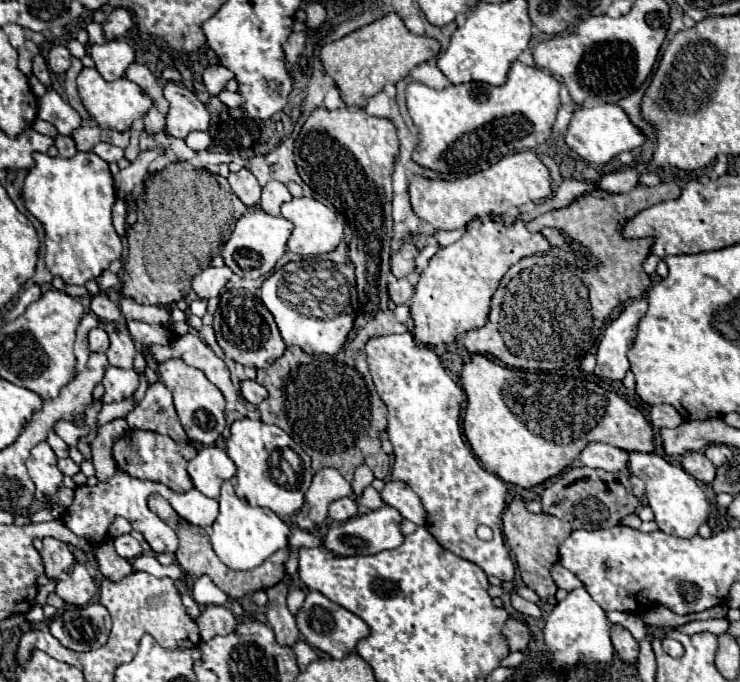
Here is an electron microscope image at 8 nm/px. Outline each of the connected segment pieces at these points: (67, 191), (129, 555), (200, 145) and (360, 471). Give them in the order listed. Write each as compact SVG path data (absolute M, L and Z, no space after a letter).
M35 153L35 167L29 169L25 183L23 183L23 201L27 211L39 219L45 227L45 261L47 269L53 273L53 277L61 277L65 283L83 285L89 279L95 279L101 275L111 261L121 257L123 245L121 239L113 227L111 221L111 209L115 203L115 187L113 187L113 175L109 171L109 165L99 159L95 153L77 153L71 159L63 157L49 157L45 153Z
M121 535L121 537L115 537L115 551L125 557L125 559L135 559L143 553L143 547L137 539L133 539L131 535Z
M193 131L193 133L187 135L185 141L187 141L187 145L189 145L193 151L203 151L203 149L209 147L211 137L209 137L207 131Z
M359 465L357 471L355 471L355 479L353 479L353 483L351 483L353 493L359 495L367 485L371 485L373 479L375 479L375 477L373 477L373 471L371 471L367 465Z

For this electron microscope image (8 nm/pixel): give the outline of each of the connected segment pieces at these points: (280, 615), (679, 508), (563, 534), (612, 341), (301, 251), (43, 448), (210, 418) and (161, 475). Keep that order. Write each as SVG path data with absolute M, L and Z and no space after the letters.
M277 583L277 585L267 589L267 597L269 597L267 621L269 621L271 629L275 631L279 645L295 647L299 643L299 631L295 625L295 617L289 613L289 609L285 605L287 591L289 589L285 583Z
M629 453L629 471L645 483L647 505L653 509L655 523L661 531L675 537L695 537L699 525L709 515L709 503L697 479L685 473L681 467L671 465L657 453Z
M513 499L503 513L503 533L515 555L521 579L529 589L533 589L539 597L549 597L557 591L557 585L551 577L551 567L559 561L559 547L571 533L569 521L561 521L549 513L535 515L527 511L523 499Z
M646 298L635 299L627 303L617 319L613 319L601 337L596 353L595 375L601 379L621 381L629 371L627 351L637 337L637 325L647 313Z
M309 197L293 199L281 207L281 215L295 225L295 229L289 237L287 249L301 257L317 257L317 255L331 253L337 249L337 245L343 239L343 225L337 221L335 213L315 199L309 199Z
M43 441L31 449L31 457L25 461L33 483L37 485L35 499L49 503L49 497L57 493L63 485L63 473L57 467L57 457L53 449Z
M167 359L157 363L157 373L159 373L159 379L165 383L165 387L173 395L173 403L187 437L199 445L213 445L225 429L223 393L205 377L201 369L189 367L183 359Z
M127 431L115 445L113 445L113 457L117 461L117 467L127 471L133 477L139 479L151 479L165 483L167 487L175 491L189 491L193 487L193 481L187 473L187 463L197 455L197 447L193 443L177 443L171 437L153 433L153 431Z

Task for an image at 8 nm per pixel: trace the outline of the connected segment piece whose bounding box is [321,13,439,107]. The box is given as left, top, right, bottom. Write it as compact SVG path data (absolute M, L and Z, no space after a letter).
M389 13L383 19L365 25L339 41L333 41L321 49L321 63L325 73L335 81L345 105L365 107L367 99L379 93L387 83L397 83L409 75L413 67L425 63L439 53L439 43L425 35L413 35L403 25L397 13Z

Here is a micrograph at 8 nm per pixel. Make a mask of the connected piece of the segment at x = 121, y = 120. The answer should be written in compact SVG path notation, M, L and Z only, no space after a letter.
M83 69L77 77L77 89L79 97L83 101L83 107L89 111L89 115L97 121L101 129L111 129L111 131L129 131L131 125L141 119L151 107L153 101L151 97L133 81L129 79L117 79L117 81L105 81L97 69Z

